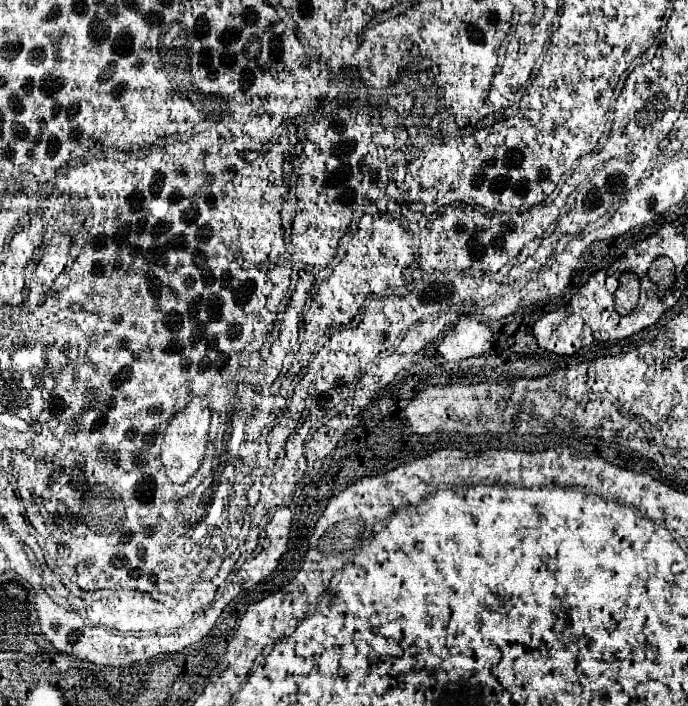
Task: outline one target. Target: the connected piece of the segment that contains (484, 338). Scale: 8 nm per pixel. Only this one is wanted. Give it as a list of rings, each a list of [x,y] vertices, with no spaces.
[[[461,318],[437,346],[437,354],[447,362],[461,362],[485,354],[493,346],[493,332],[475,318]]]

